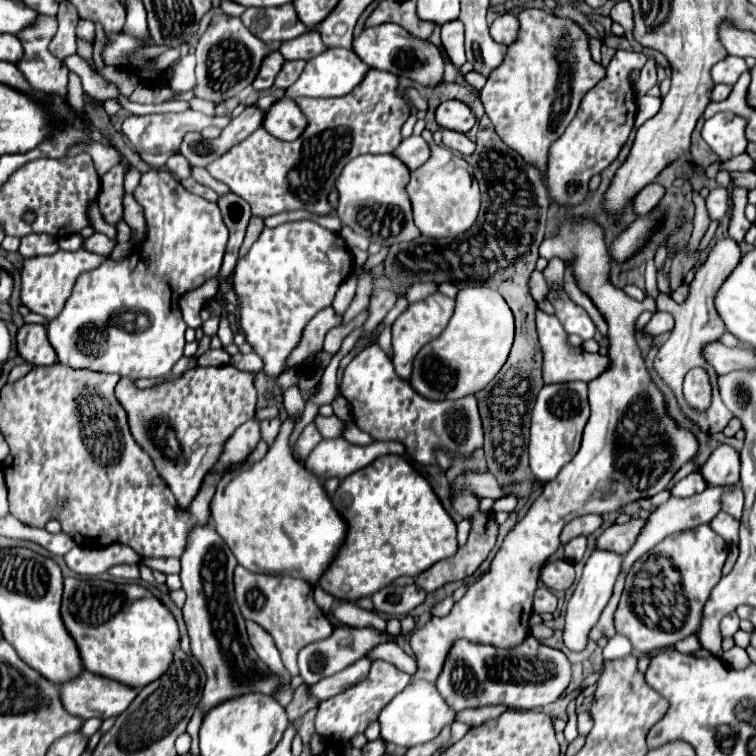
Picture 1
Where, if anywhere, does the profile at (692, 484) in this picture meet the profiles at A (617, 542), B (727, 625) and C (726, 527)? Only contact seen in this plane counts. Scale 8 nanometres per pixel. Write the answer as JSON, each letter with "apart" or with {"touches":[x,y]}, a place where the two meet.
{"A":"apart","B":"apart","C":"apart"}

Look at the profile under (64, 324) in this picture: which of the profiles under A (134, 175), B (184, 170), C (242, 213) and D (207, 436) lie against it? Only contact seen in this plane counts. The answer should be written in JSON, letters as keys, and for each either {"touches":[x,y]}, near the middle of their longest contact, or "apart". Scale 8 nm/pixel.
{"A":{"touches":[137,184]},"B":{"touches":[172,173]},"C":{"touches":[228,235]},"D":{"touches":[127,378]}}

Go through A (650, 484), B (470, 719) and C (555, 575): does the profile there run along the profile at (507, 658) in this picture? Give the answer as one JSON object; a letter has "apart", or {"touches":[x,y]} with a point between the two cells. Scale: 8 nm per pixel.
{"A":{"touches":[474,641]},"B":{"touches":[482,706]},"C":"apart"}

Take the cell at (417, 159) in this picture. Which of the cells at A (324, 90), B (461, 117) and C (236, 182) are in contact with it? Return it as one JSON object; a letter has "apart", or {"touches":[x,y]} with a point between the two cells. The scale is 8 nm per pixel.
{"A":"apart","B":"apart","C":{"touches":[397,146]}}

